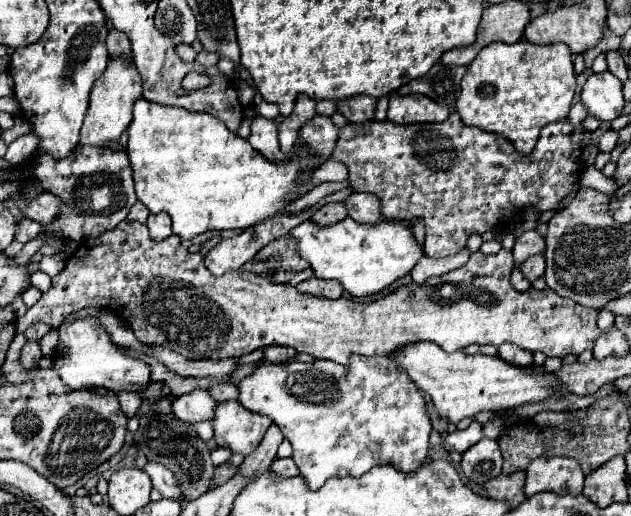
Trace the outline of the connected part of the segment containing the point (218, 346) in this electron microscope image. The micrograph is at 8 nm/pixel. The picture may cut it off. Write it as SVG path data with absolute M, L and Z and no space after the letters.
M124 221L116 229L106 231L100 237L88 239L84 245L80 245L80 249L68 259L64 271L52 277L52 287L42 295L42 299L34 307L30 307L24 317L18 317L16 331L24 333L32 323L38 321L44 321L56 329L70 313L76 313L88 305L102 305L114 311L122 321L126 321L138 341L172 349L190 361L230 359L270 345L292 347L298 353L310 353L316 359L330 359L340 365L348 365L352 353L366 357L390 357L398 349L418 341L432 341L446 353L454 353L472 343L488 343L494 347L500 347L502 343L516 343L518 347L532 353L542 351L546 357L560 359L570 353L580 355L586 349L594 349L594 341L602 333L596 325L596 309L582 307L576 305L572 299L558 297L548 287L544 291L528 289L524 293L518 293L510 285L512 269L512 251L502 249L498 255L488 257L476 251L466 265L446 275L432 277L422 287L416 283L408 283L394 293L370 303L342 297L336 301L328 301L324 297L302 295L292 285L274 283L250 271L238 269L216 277L204 267L204 255L186 251L176 235L170 235L168 239L156 243L148 237L146 225L138 221Z

